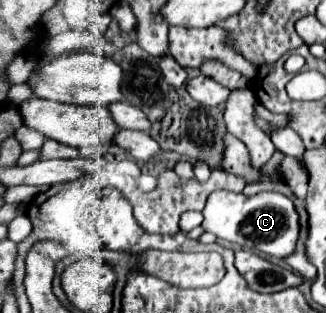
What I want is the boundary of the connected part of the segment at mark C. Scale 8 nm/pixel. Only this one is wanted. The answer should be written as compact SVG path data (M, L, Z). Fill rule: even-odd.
M216 190L208 196L204 214L204 230L216 234L222 240L234 242L246 250L260 250L276 258L288 258L296 252L296 242L300 234L300 222L294 202L280 192L258 192L254 196L244 196L242 192Z

